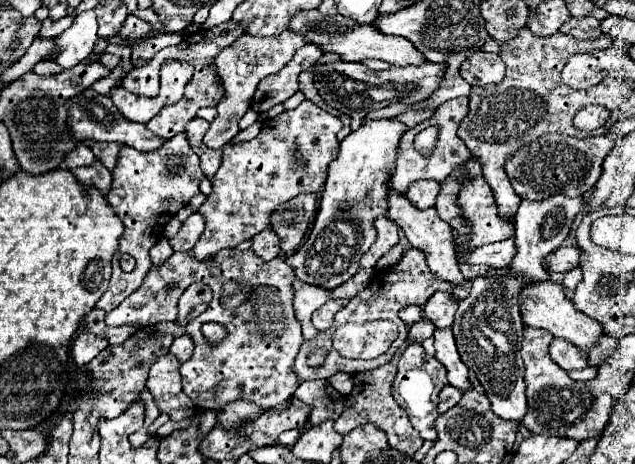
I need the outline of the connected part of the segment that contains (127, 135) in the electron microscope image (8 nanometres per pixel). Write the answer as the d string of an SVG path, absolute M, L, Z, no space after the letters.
M84 89L82 93L78 93L76 97L72 97L70 101L66 101L66 107L68 107L68 129L74 137L74 141L116 141L116 143L124 143L124 145L130 145L134 149L140 149L140 151L154 151L158 149L164 141L150 133L150 129L146 129L144 123L130 123L126 121L118 109L114 107L114 103L110 101L110 97L106 95L98 95L94 93L94 89Z

